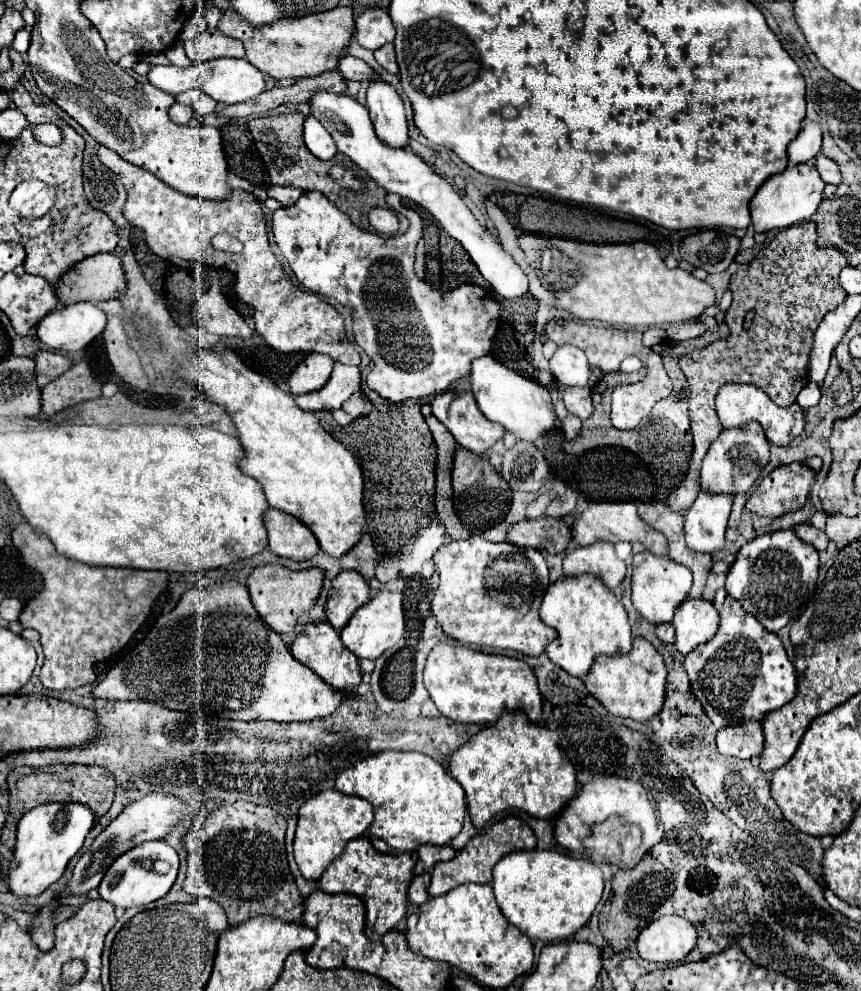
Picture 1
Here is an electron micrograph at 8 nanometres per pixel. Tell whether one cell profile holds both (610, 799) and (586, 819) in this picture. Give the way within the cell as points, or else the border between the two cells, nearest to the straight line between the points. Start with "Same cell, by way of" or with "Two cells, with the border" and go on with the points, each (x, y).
Same cell, by way of (591, 811)

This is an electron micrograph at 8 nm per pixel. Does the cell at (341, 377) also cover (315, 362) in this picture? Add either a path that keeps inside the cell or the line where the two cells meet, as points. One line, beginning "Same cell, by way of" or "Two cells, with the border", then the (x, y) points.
Two cells, with the border (294, 396), (297, 396), (299, 393), (311, 392), (322, 388), (332, 375), (335, 361)

